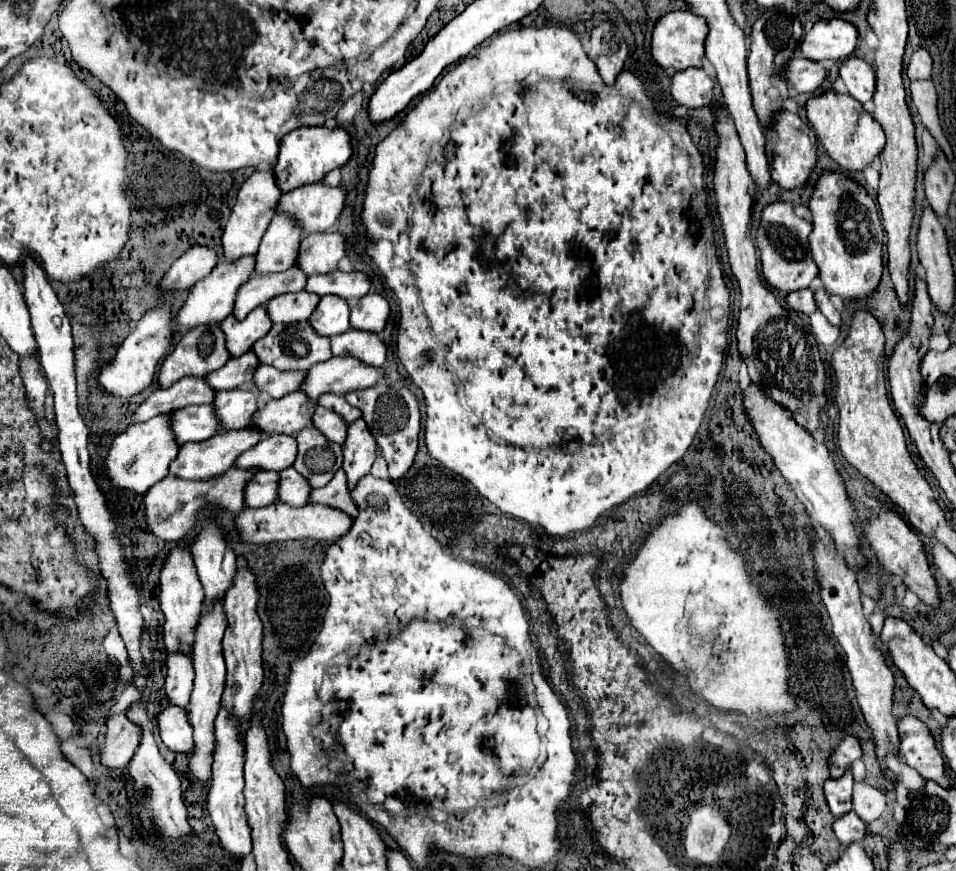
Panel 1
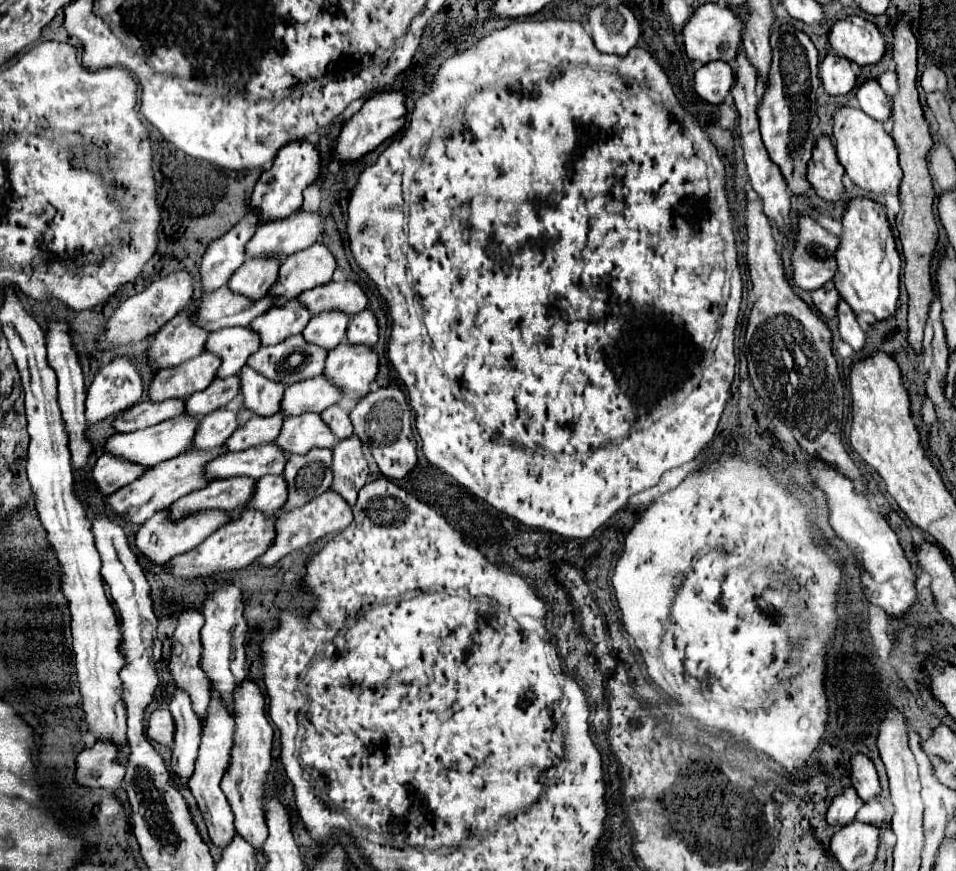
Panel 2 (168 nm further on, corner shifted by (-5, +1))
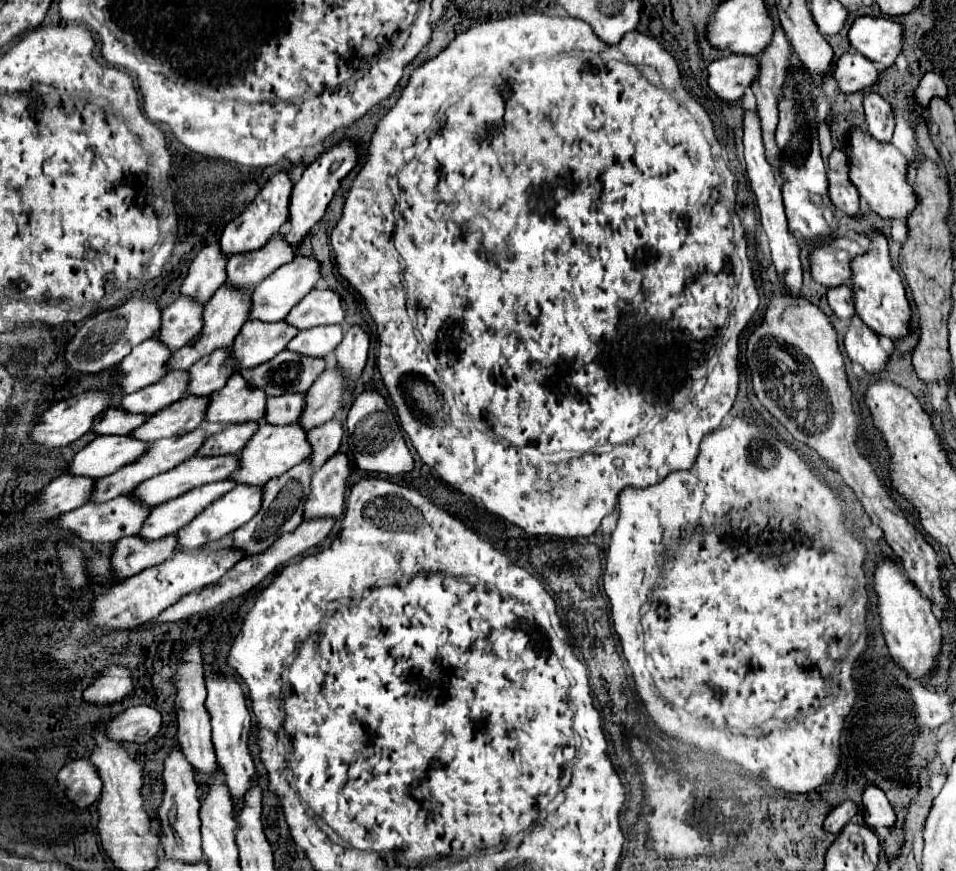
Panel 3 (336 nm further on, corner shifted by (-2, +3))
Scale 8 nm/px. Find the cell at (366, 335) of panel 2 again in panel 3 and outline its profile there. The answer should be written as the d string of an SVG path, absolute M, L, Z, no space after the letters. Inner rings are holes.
M354 324L354 326L346 328L344 338L336 348L338 366L342 366L342 372L348 372L348 388L350 390L354 390L356 380L366 364L368 346L370 346L370 336L360 326Z

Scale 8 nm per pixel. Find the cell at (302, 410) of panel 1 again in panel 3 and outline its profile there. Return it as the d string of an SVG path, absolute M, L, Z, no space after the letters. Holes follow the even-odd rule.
M242 422L232 424L224 428L218 434L212 434L206 438L202 448L198 450L198 456L222 456L222 454L238 454L246 446L246 440L254 436L258 430L258 422Z

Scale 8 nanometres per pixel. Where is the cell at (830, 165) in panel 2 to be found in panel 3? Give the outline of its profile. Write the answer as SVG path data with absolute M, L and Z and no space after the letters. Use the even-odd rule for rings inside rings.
M832 150L828 156L828 196L832 204L844 214L852 218L860 216L858 190L848 180L848 162L842 150Z

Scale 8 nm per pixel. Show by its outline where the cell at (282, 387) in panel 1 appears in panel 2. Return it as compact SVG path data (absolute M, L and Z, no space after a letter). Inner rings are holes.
M249 366L241 368L241 394L243 394L243 408L251 410L257 416L273 416L279 410L283 398L283 386L279 382L269 382L261 378Z

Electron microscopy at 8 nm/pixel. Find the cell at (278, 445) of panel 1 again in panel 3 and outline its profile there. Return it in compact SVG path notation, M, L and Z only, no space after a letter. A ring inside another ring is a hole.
M192 456L192 458L188 458L186 462L178 464L176 468L172 468L172 470L160 474L160 476L154 476L154 478L150 478L150 480L146 480L146 482L142 482L140 488L136 490L136 496L138 496L142 502L146 502L148 506L158 506L158 504L162 504L162 502L166 502L166 500L170 500L170 498L176 498L176 496L180 496L180 494L192 490L192 488L204 486L204 484L208 484L208 482L226 480L226 478L230 478L232 472L236 472L236 470L238 470L238 456L214 456L214 458L210 458L210 456Z

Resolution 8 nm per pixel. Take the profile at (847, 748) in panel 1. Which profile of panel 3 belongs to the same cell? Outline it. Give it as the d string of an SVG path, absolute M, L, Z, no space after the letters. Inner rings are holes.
M866 784L864 794L862 794L862 812L864 812L864 822L870 828L890 828L896 820L896 814L884 796L880 788L874 784Z

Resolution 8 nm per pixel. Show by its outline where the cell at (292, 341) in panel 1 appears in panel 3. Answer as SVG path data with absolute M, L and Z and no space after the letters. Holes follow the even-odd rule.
M284 350L272 360L246 368L240 374L250 386L262 388L268 396L282 396L288 392L306 392L324 368L324 358L310 358Z

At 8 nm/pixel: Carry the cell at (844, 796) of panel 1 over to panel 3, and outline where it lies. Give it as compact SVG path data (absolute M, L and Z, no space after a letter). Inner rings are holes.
M846 800L846 802L838 804L836 808L832 808L832 812L826 816L824 830L832 832L832 834L838 834L856 814L858 814L858 806L852 800Z

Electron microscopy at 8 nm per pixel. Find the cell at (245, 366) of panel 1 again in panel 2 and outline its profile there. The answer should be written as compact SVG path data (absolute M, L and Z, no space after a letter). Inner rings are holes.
M229 376L225 380L215 378L203 392L191 394L185 400L185 414L199 418L211 414L217 408L225 408L239 394L239 376Z

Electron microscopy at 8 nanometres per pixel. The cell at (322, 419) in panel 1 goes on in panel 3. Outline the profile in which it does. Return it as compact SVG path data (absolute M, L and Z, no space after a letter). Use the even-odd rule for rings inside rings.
M262 422L258 432L250 438L250 444L240 454L240 468L230 478L238 484L266 484L270 478L280 476L282 472L290 470L294 464L300 464L310 456L310 442L306 438L306 430L300 422L278 426Z

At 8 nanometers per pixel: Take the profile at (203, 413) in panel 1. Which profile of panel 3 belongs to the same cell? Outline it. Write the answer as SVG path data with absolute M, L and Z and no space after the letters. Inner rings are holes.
M96 436L68 466L70 474L102 478L136 462L150 450L150 442L126 436Z

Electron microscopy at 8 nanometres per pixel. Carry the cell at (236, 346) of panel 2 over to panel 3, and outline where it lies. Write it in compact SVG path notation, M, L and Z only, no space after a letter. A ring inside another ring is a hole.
M218 348L194 364L190 372L190 392L194 396L210 396L220 390L234 372L234 356L230 348Z

